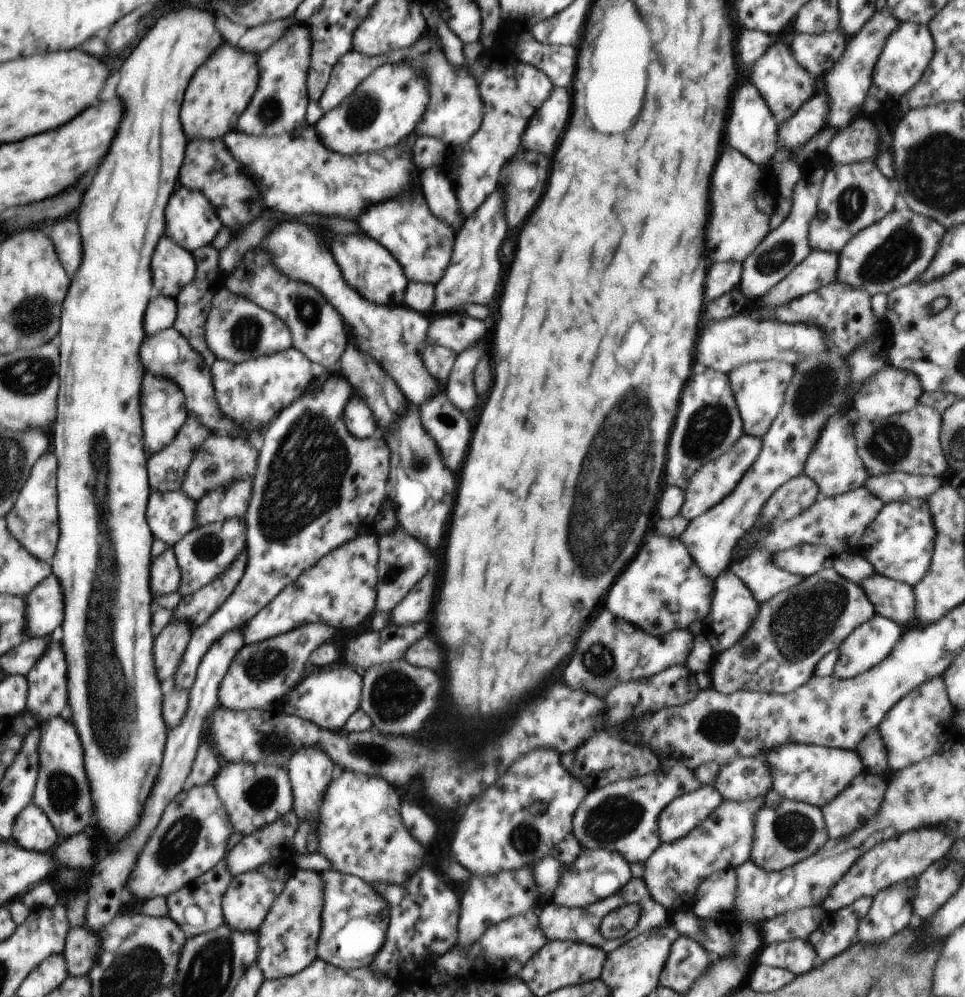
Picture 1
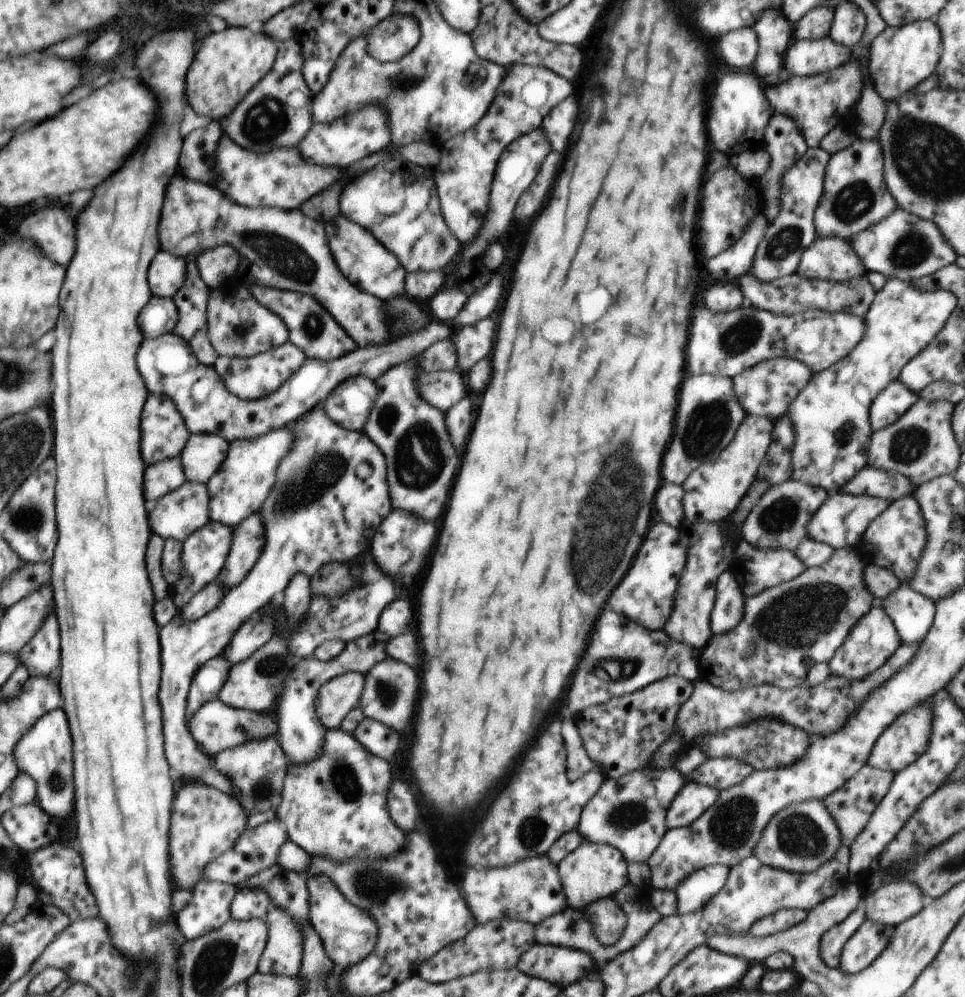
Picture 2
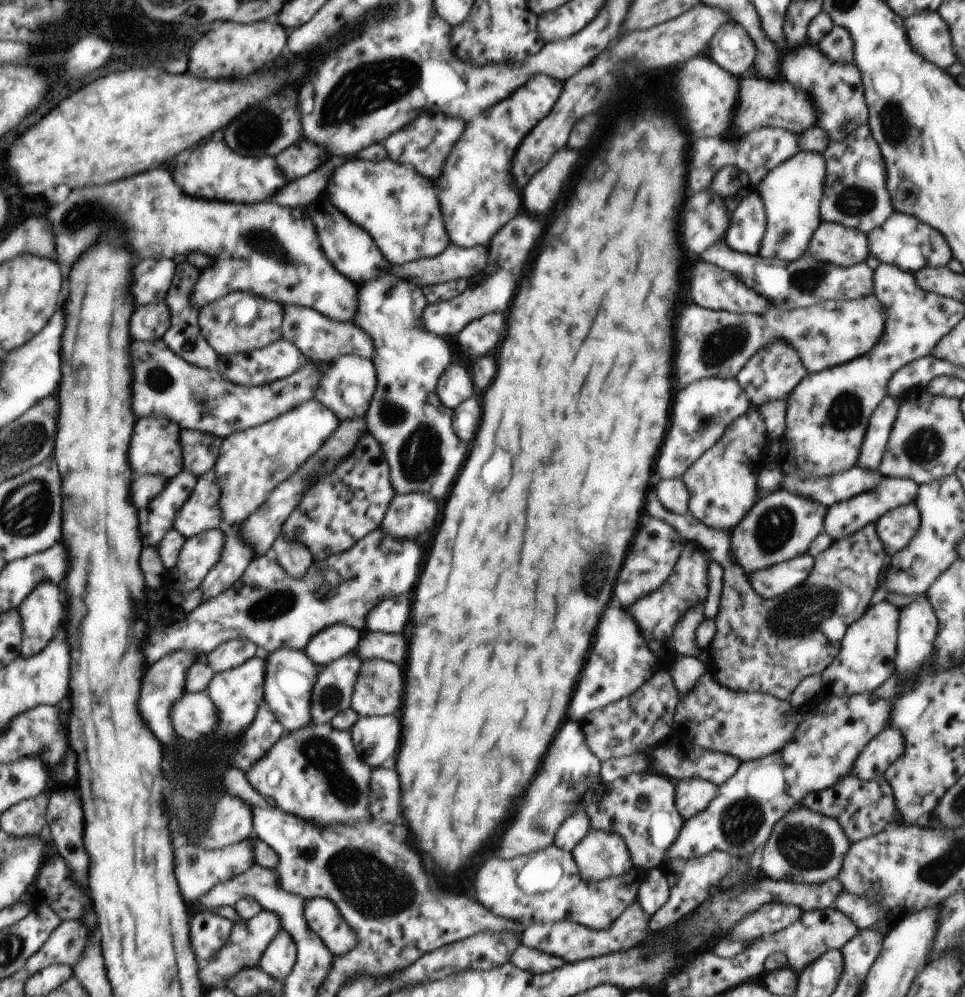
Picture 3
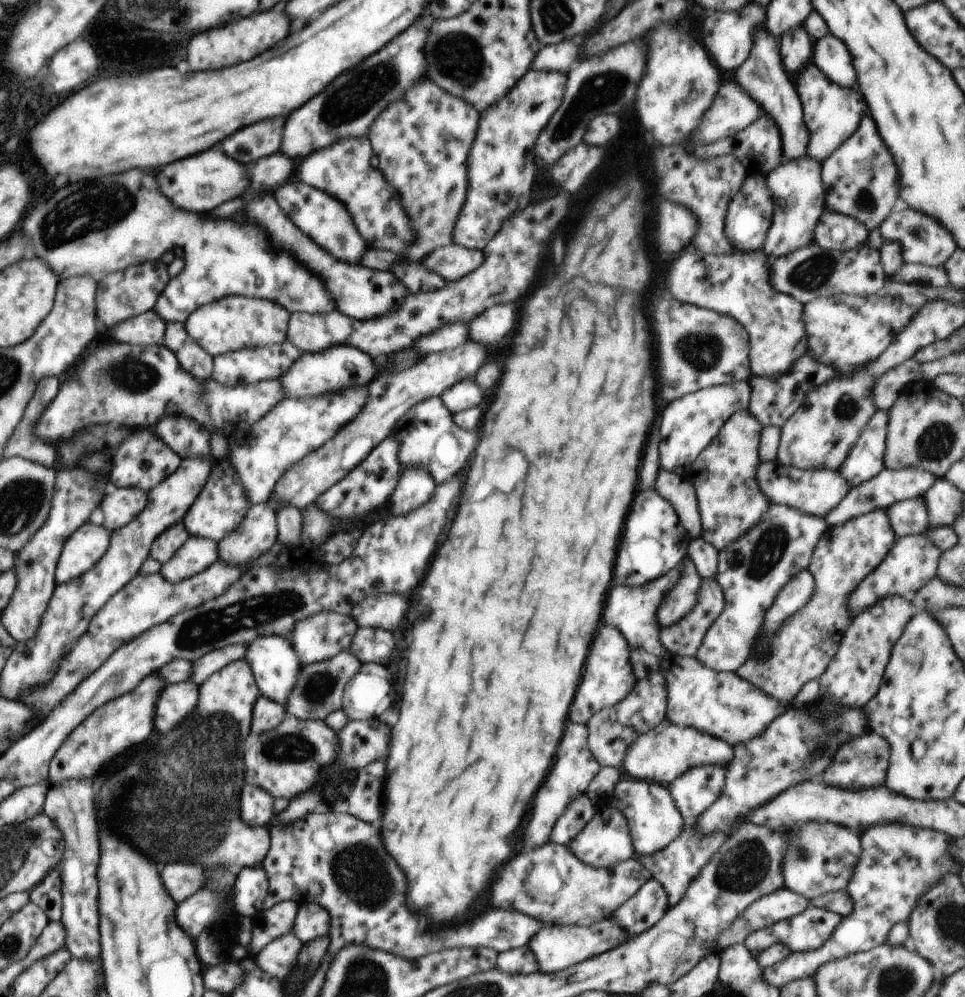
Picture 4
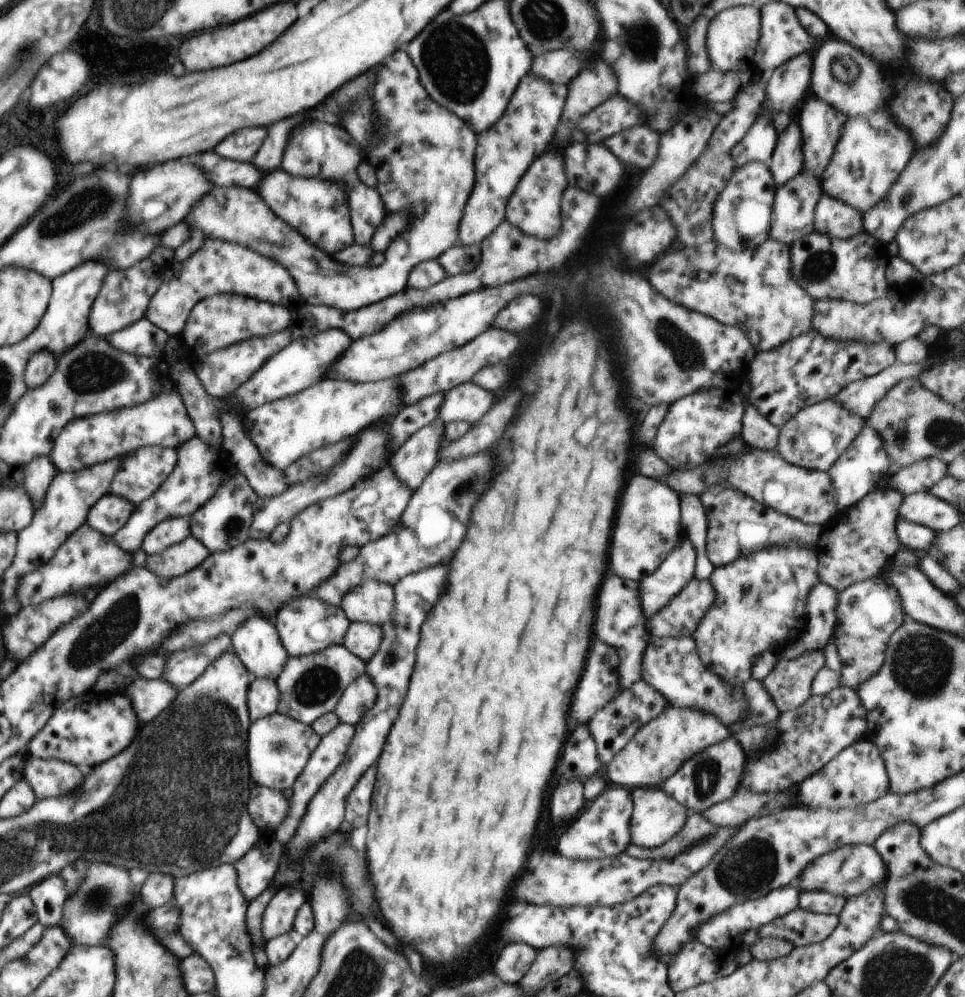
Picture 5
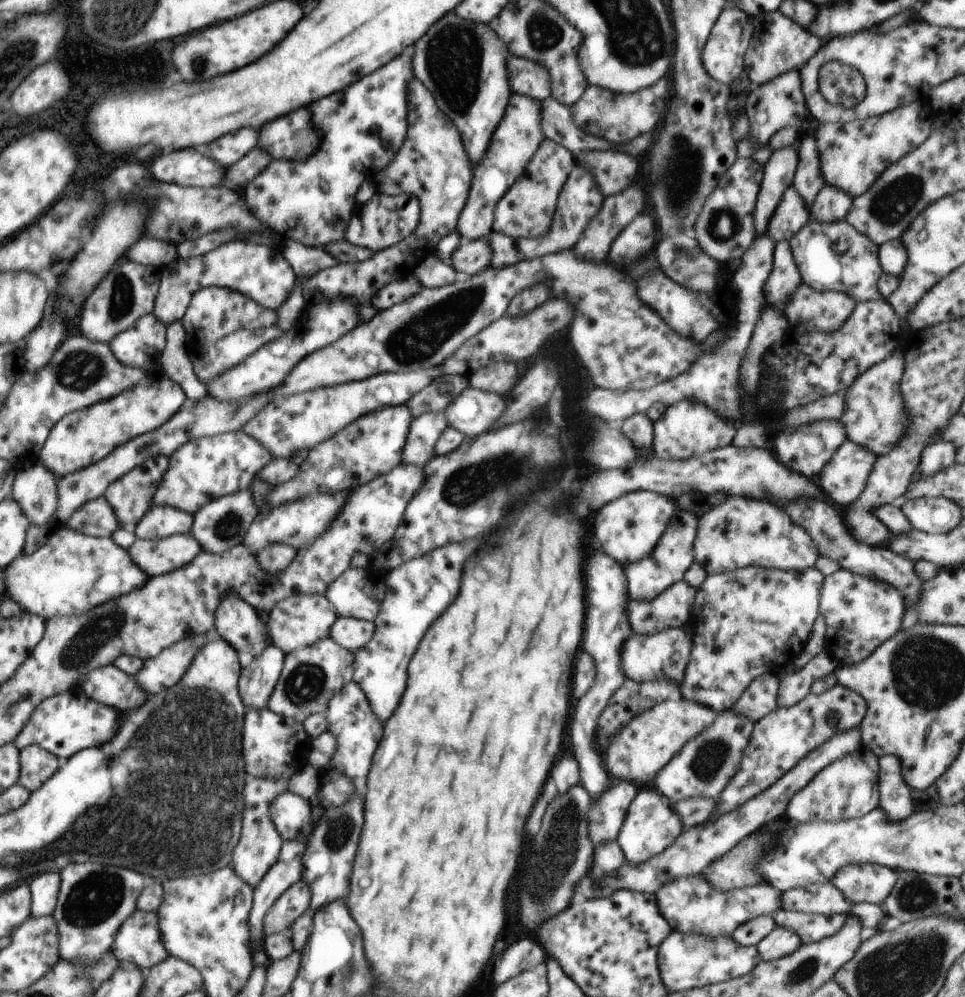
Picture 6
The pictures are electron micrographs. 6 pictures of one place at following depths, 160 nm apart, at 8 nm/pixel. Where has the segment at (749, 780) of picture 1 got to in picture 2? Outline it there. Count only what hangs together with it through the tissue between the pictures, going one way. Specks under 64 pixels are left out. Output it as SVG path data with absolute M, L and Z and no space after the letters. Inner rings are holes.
M710 757L691 774L690 780L723 791L740 784L753 772L752 766L739 758Z

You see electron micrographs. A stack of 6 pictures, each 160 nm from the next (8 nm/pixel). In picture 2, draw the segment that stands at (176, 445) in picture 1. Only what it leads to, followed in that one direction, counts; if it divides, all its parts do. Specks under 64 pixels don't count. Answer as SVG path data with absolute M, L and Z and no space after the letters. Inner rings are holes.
M180 456L156 462L156 464L148 466L146 474L144 474L144 494L146 494L146 500L156 502L164 494L179 489L184 484L184 481Z

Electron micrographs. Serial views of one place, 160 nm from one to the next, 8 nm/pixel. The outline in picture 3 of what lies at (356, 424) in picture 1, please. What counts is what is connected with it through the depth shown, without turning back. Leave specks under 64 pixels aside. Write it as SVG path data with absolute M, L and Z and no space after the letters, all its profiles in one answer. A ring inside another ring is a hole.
M342 356L338 360L332 360L332 364L322 362L320 382L316 386L314 399L324 404L328 410L332 410L340 422L362 418L368 412L374 392L376 392L376 370L372 360L364 360L358 356Z

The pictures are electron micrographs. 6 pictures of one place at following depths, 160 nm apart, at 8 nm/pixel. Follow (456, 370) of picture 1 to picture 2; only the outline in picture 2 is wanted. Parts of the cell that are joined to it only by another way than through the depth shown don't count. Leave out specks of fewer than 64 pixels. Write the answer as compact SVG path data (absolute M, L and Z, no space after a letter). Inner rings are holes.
M492 318L482 320L474 326L464 326L456 338L454 346L458 352L458 370L468 372L476 362L486 358L494 346L496 322Z

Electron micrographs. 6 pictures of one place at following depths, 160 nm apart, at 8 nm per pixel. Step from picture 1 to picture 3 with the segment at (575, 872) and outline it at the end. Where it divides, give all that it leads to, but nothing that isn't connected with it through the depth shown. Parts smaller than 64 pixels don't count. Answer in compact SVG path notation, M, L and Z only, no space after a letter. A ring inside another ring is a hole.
M591 828L571 854L584 882L620 876L633 868L626 842L610 830Z

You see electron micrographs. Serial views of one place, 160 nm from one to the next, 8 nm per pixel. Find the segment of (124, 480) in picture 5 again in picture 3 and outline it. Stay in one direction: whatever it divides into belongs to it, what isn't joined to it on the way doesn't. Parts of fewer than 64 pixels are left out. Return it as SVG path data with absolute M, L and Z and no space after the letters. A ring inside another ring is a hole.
M148 416L140 418L136 422L136 430L132 434L132 446L130 446L130 466L136 474L162 474L166 480L172 479L178 474L178 462L182 460L182 448L180 448L180 428L168 418L162 416Z

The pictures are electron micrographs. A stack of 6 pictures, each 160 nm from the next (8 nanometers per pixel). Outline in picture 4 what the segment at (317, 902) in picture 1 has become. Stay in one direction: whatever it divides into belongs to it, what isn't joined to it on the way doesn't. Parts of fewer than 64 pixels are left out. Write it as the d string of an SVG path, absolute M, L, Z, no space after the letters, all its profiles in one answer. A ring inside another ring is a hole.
M288 932L272 940L263 950L260 950L255 957L255 962L265 974L278 981L287 979L292 973L292 968L296 966L302 946L303 943L293 932Z

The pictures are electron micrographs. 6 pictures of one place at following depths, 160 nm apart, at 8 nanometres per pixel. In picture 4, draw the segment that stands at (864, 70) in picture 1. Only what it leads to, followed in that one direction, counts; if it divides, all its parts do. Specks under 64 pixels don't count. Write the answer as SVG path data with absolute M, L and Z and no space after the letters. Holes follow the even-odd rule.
M728 80L716 94L716 102L704 122L692 136L694 142L716 142L718 138L734 136L736 132L748 128L762 114L760 104L756 104L744 88Z

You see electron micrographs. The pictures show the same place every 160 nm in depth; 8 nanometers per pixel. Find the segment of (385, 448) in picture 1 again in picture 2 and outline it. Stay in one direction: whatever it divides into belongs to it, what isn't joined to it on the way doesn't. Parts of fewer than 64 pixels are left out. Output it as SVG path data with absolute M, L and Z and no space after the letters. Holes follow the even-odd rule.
M321 406L309 410L302 418L290 424L293 434L291 449L277 466L276 480L270 494L260 507L259 515L263 522L266 536L264 550L257 558L256 564L250 569L246 578L239 585L233 586L224 593L222 600L208 614L194 622L180 622L176 616L168 626L160 632L162 644L162 684L160 684L160 704L164 716L164 748L170 764L170 774L176 780L178 776L188 780L202 780L218 790L227 792L235 798L236 790L231 780L220 774L196 746L190 736L189 726L184 722L186 712L186 698L192 679L198 669L211 658L222 654L225 646L232 640L234 633L254 613L258 613L272 603L276 594L282 594L288 583L296 574L305 574L311 577L318 572L320 566L328 564L330 560L348 560L358 557L362 552L371 548L370 540L380 526L380 522L392 512L390 496L388 496L387 462L383 452L375 442L372 442L364 432L342 430L336 426Z

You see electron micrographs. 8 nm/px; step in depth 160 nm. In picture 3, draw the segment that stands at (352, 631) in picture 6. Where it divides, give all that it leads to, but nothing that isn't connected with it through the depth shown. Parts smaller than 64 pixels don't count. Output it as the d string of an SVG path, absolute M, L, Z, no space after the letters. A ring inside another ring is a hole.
M365 631L355 649L356 656L361 660L370 658L380 658L380 660L390 660L394 664L402 664L406 658L406 638L404 638L404 652L402 652L402 634L382 634Z

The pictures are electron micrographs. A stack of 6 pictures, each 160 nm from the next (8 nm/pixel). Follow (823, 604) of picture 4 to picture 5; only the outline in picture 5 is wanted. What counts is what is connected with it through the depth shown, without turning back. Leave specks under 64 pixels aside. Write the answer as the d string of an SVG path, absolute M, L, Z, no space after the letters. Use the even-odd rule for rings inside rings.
M876 486L855 506L838 512L828 524L822 526L822 534L816 545L818 579L842 592L858 582L879 577L885 565L899 552L901 543L896 535L896 526L903 498L892 488ZM822 649L808 651L779 663L761 682L779 713L804 705L811 696L811 685L824 667Z

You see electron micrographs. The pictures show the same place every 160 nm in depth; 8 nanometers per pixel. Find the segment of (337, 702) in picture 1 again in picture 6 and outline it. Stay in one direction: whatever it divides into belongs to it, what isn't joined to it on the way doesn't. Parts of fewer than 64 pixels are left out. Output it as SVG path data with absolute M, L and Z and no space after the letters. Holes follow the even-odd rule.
M324 638L286 655L283 670L268 700L268 709L275 714L303 721L312 714L325 714L332 696L353 681L354 653Z

